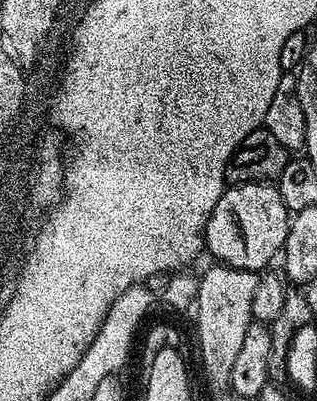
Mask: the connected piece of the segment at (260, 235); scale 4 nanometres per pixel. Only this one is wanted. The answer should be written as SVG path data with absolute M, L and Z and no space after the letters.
M276 183L235 184L226 187L205 227L205 248L214 256L214 261L225 264L229 268L260 273L272 265L269 263L276 256L278 259L282 255L290 219L291 213L287 210Z

